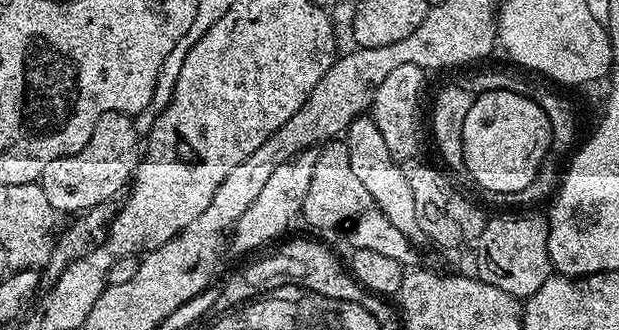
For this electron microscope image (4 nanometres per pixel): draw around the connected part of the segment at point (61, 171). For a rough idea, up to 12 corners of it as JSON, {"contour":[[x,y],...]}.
{"contour":[[97,118],[77,154],[37,182],[55,213],[82,214],[132,183],[141,134]]}

